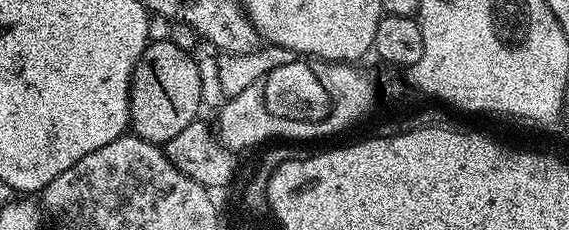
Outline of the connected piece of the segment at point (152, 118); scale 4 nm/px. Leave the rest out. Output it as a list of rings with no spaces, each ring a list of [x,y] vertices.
[[[169,40],[151,42],[134,66],[130,92],[130,126],[133,133],[149,142],[165,144],[198,117],[202,106],[202,74],[194,63],[195,55],[176,48]]]

